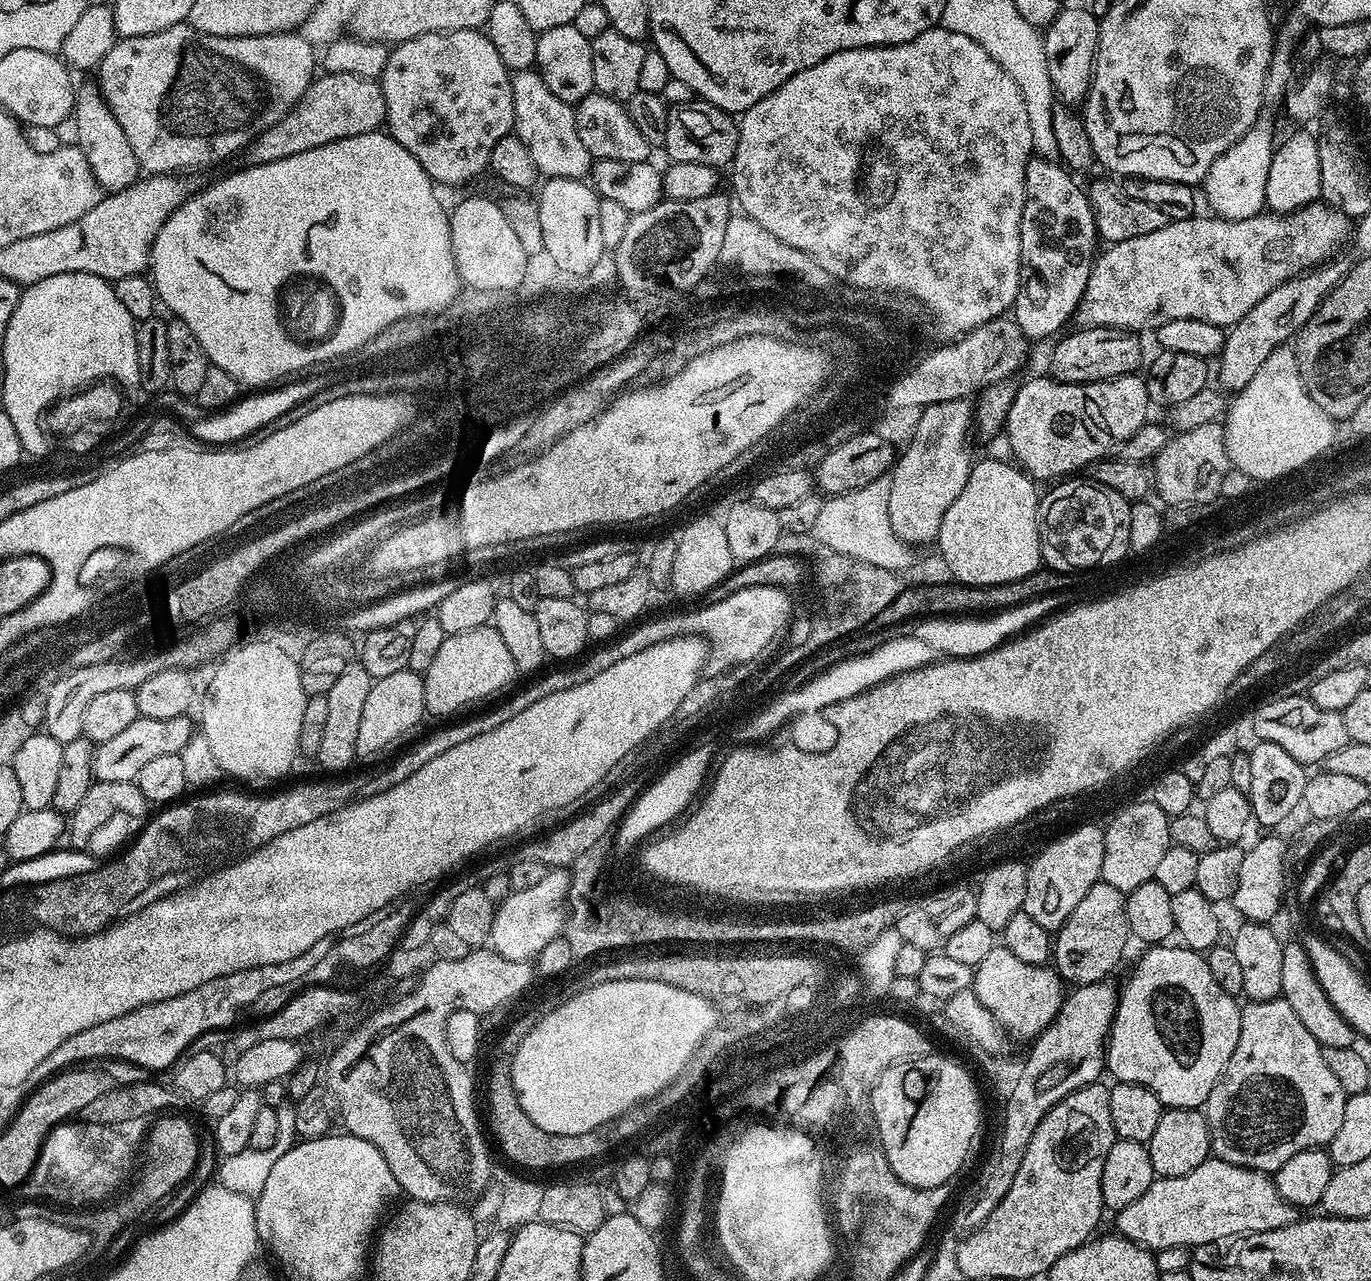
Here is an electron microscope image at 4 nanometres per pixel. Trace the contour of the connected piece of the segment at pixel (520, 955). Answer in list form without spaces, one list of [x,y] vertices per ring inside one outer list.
[[[553,867],[531,890],[511,892],[507,899],[495,905],[490,939],[491,951],[507,960],[531,961],[539,956],[546,942],[557,939],[565,931],[568,903],[569,873],[563,867]]]

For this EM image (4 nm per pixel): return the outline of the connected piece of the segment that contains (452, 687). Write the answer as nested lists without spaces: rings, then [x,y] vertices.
[[[491,626],[462,630],[462,634],[445,635],[434,662],[423,672],[424,710],[429,717],[448,716],[467,704],[476,704],[500,692],[518,676],[514,658],[506,650],[506,642]]]

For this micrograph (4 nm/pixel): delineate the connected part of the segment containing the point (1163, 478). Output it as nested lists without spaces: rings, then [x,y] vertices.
[[[1213,422],[1206,426],[1194,426],[1194,430],[1176,432],[1156,455],[1154,467],[1154,492],[1165,500],[1165,505],[1211,505],[1212,499],[1220,496],[1222,478],[1226,478],[1230,467],[1223,423]]]

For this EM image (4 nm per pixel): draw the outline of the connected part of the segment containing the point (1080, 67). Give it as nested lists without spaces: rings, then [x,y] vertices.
[[[1061,7],[1058,18],[1043,29],[1044,49],[1046,50],[1046,70],[1050,70],[1050,82],[1061,105],[1076,106],[1088,94],[1092,85],[1092,68],[1096,65],[1096,47],[1100,22],[1087,7]]]

